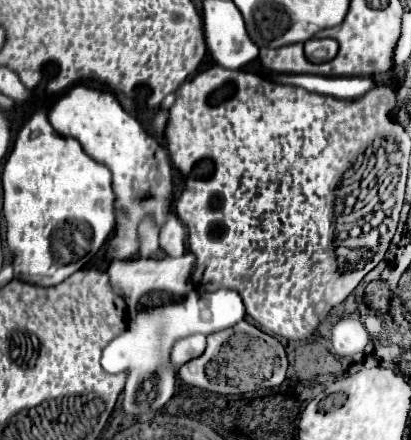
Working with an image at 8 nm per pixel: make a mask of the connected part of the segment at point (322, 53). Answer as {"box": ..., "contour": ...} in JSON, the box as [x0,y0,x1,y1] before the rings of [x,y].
{"box":[305,39,337,63],"contour":[[[309,39],[305,43],[305,57],[311,63],[325,63],[337,55],[337,41],[335,39]]]}

